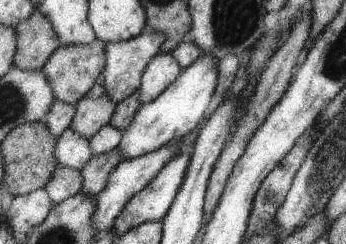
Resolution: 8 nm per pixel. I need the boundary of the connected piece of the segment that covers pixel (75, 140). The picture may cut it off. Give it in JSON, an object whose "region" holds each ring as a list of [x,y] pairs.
{"region":[[[68,128],[57,139],[55,158],[58,164],[81,172],[93,157],[90,147],[91,138],[82,137]]]}

